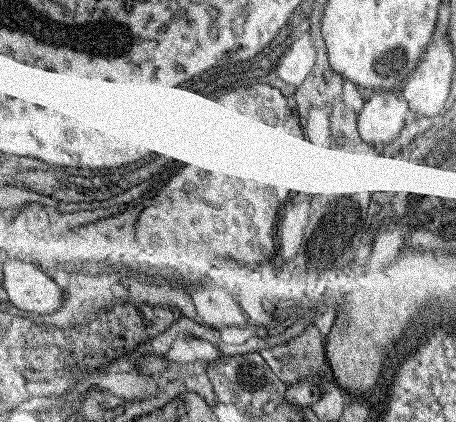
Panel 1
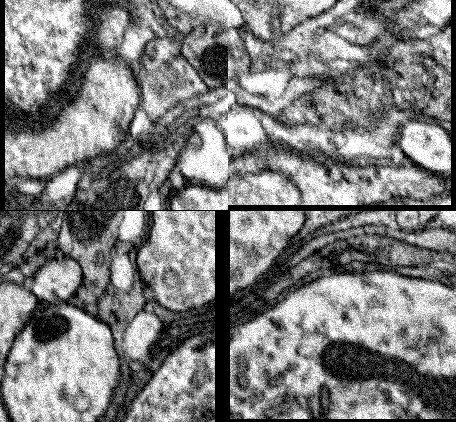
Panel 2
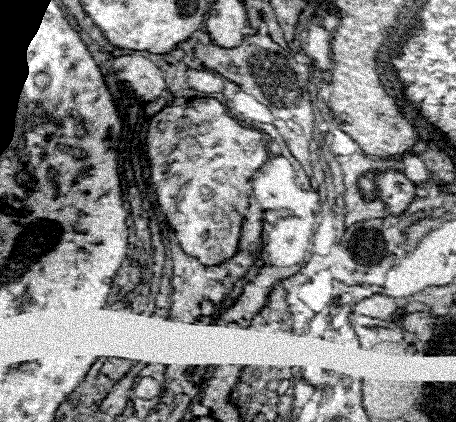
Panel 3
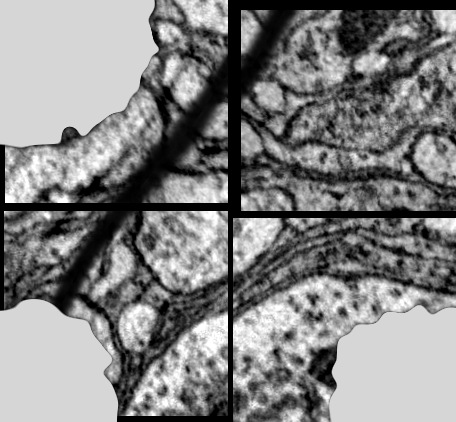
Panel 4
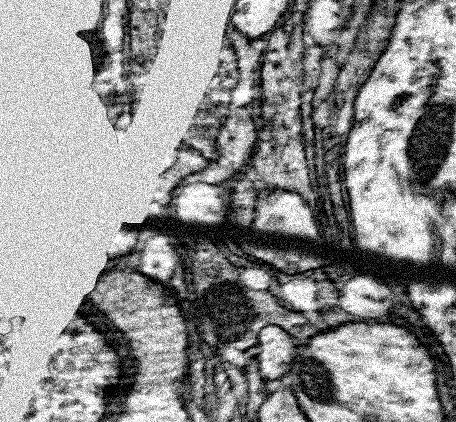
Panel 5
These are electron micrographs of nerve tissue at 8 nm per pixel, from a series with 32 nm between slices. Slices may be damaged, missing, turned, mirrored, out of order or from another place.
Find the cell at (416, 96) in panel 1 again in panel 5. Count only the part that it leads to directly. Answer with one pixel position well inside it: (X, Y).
(280, 415)

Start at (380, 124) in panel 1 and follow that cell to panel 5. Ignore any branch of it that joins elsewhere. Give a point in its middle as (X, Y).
(275, 356)

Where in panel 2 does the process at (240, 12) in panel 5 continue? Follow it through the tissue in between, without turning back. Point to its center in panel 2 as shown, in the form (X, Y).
(426, 144)

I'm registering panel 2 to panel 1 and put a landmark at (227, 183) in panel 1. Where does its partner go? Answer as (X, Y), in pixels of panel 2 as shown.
(197, 265)

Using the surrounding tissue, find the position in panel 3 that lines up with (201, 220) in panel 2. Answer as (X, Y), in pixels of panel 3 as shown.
(223, 169)

